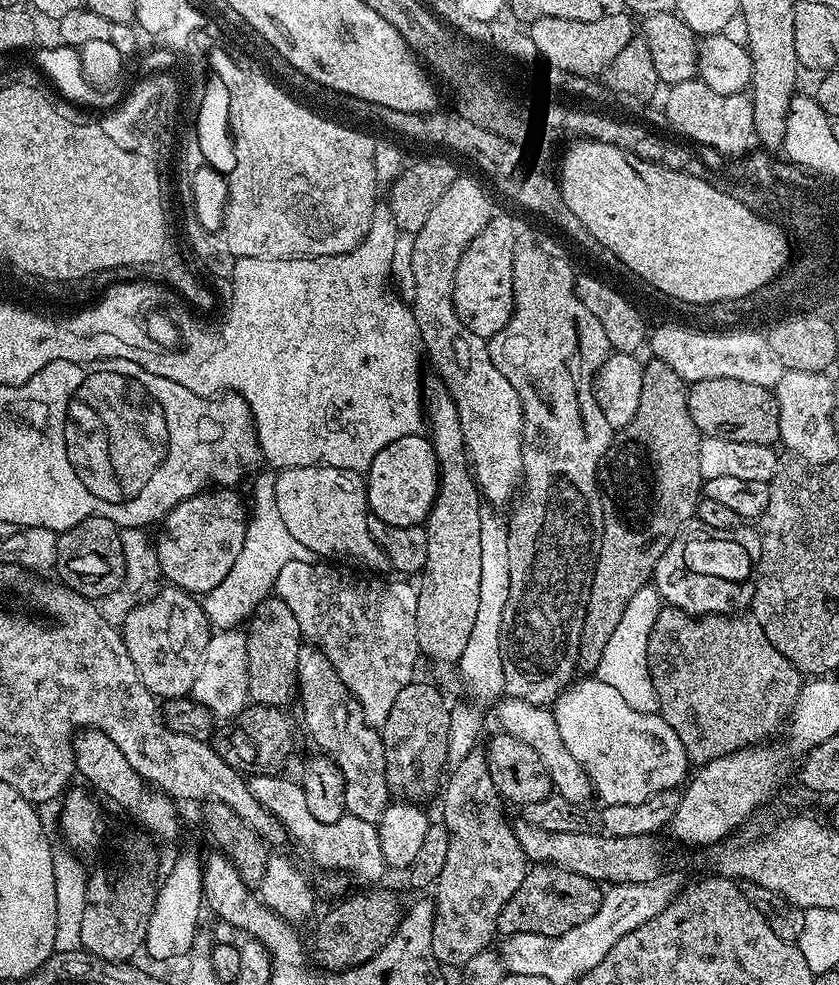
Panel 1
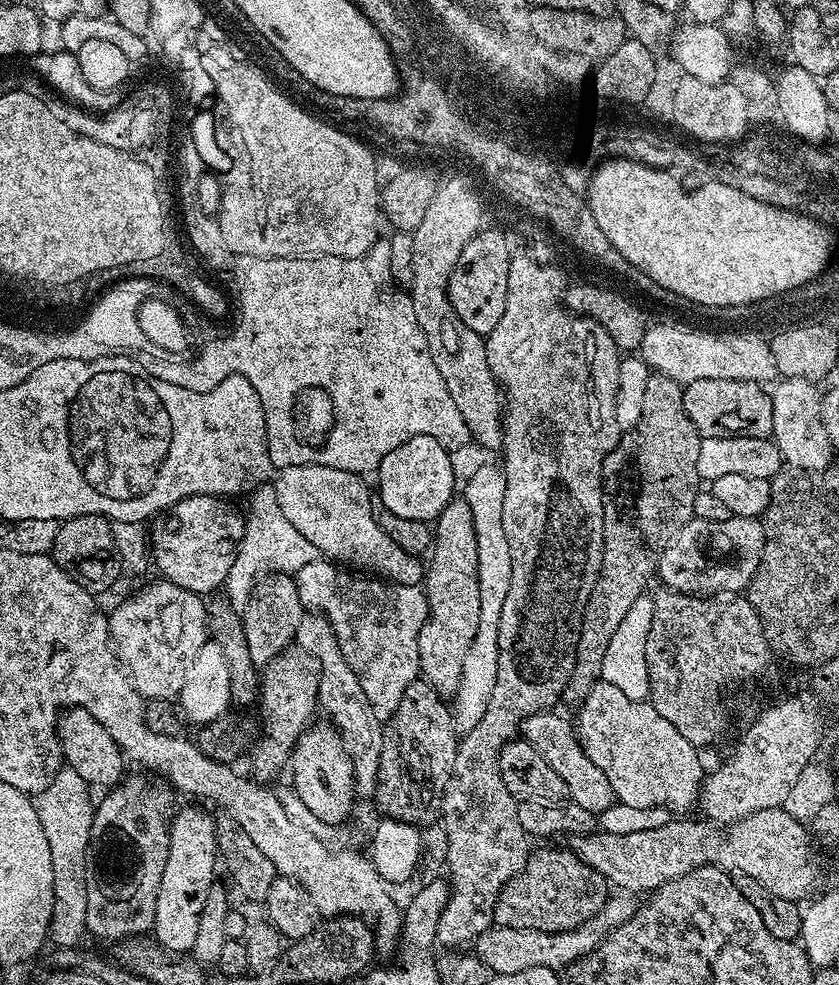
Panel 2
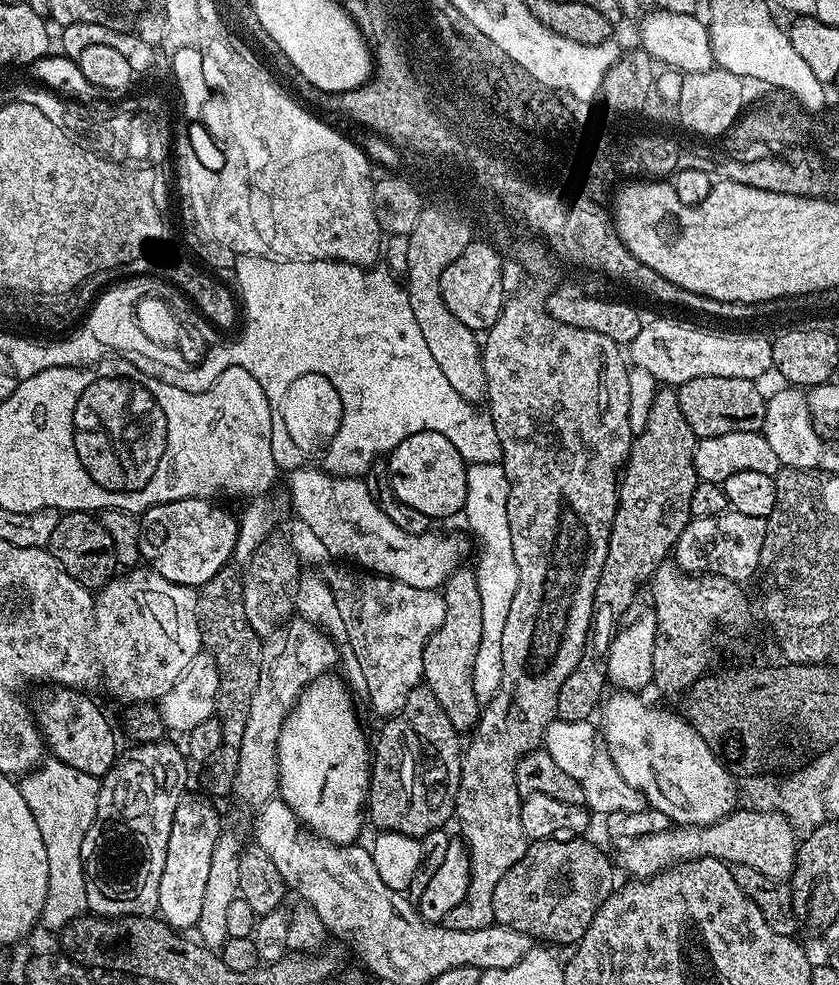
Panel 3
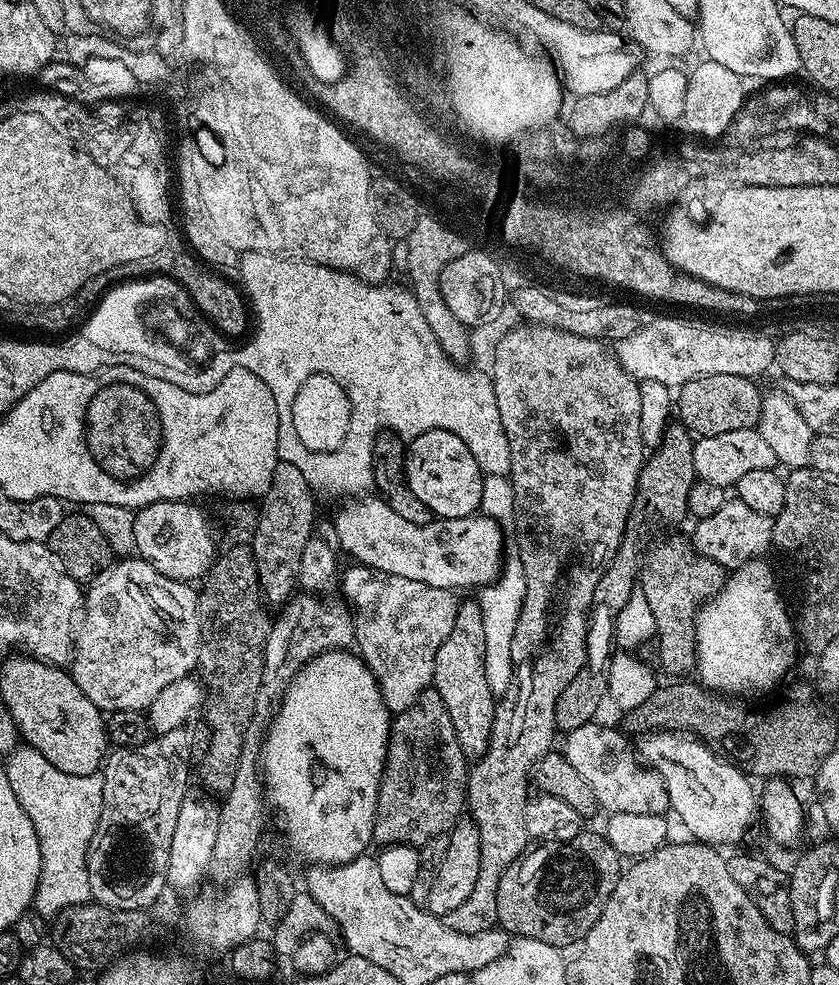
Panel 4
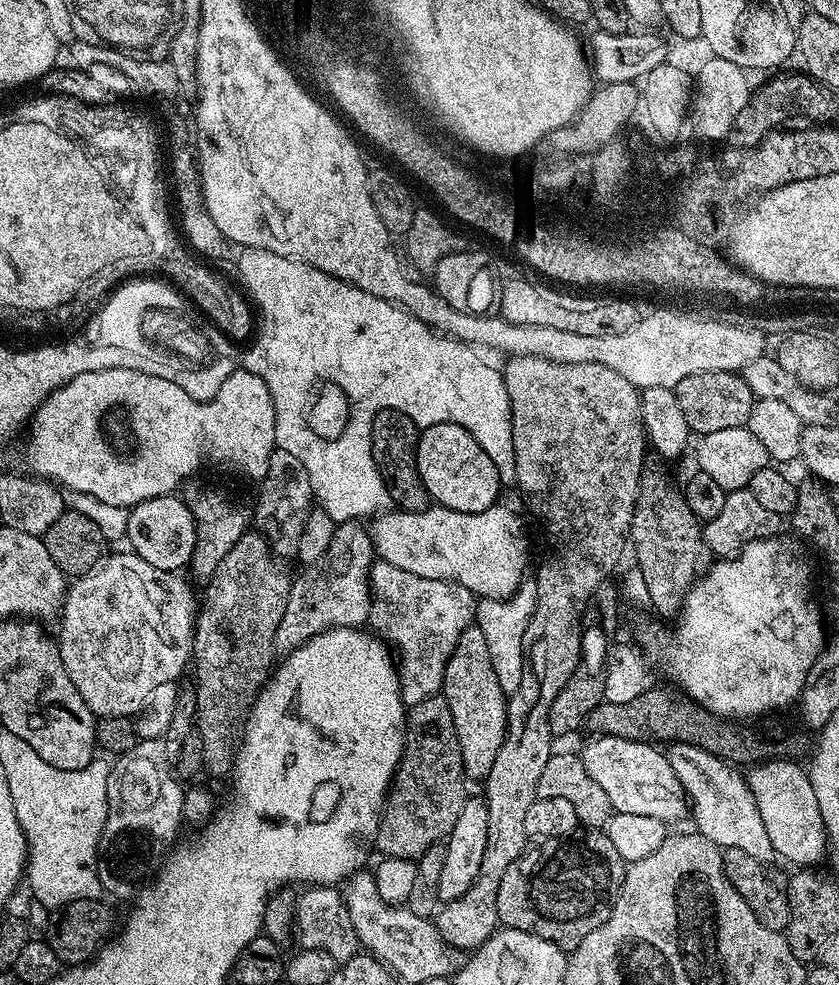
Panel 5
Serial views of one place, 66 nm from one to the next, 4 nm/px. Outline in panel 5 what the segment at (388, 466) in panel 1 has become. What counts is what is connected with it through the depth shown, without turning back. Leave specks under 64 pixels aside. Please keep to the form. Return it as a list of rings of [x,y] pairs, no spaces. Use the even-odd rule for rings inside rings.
[[[435,424],[423,429],[416,442],[418,474],[426,486],[429,497],[439,507],[458,510],[466,514],[493,507],[500,496],[502,481],[490,454],[478,446],[469,432],[457,424]]]

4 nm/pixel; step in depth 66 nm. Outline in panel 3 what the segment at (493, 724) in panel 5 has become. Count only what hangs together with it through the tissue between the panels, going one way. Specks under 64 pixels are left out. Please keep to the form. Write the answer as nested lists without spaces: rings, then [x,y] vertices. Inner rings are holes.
[[[457,567],[442,586],[446,602],[446,618],[442,626],[426,642],[424,651],[423,683],[438,698],[438,706],[446,710],[450,722],[461,734],[468,734],[480,720],[482,702],[474,690],[474,656],[478,654],[478,642],[482,642],[482,598],[478,595],[478,582],[471,567]]]

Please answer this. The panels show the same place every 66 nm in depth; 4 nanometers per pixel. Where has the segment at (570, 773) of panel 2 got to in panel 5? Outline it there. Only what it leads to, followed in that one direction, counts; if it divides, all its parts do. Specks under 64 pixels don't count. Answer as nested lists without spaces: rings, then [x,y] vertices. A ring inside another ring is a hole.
[[[613,736],[591,737],[592,741],[582,751],[586,772],[610,798],[613,809],[622,814],[646,814],[665,822],[685,819],[690,805],[684,794],[678,774],[670,766],[667,755],[655,744],[630,742]]]

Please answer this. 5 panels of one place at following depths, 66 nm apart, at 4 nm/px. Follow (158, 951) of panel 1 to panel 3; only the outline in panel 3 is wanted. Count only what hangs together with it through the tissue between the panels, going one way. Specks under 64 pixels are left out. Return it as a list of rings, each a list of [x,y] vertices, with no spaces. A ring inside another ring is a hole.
[[[186,792],[174,812],[174,823],[170,830],[165,869],[162,870],[159,887],[158,910],[164,922],[177,930],[193,929],[201,914],[203,895],[206,894],[210,860],[220,837],[222,823],[213,804],[206,798]]]

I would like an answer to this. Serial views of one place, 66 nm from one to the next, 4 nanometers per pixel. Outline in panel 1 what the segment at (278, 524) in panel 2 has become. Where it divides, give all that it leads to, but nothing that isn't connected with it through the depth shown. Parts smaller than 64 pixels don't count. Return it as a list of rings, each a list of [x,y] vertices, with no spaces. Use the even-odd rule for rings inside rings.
[[[261,470],[255,473],[251,484],[250,515],[242,551],[239,552],[234,566],[230,566],[230,574],[226,574],[226,578],[222,578],[222,582],[218,582],[214,590],[205,592],[202,596],[208,623],[216,630],[234,628],[247,621],[259,605],[269,598],[282,566],[286,566],[286,562],[303,560],[306,556],[302,542],[296,541],[291,536],[290,530],[286,530],[286,522],[282,522],[282,514],[278,510],[278,498],[274,495],[276,472]]]

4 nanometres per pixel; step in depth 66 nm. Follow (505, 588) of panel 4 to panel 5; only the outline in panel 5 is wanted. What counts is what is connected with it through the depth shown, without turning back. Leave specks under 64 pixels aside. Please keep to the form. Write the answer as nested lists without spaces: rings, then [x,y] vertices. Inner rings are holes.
[[[525,582],[520,589],[505,600],[481,599],[476,606],[475,623],[486,634],[486,646],[490,646],[490,662],[494,662],[494,674],[498,674],[498,686],[506,694],[514,693],[524,677],[524,658],[528,623],[536,605],[536,585]]]

